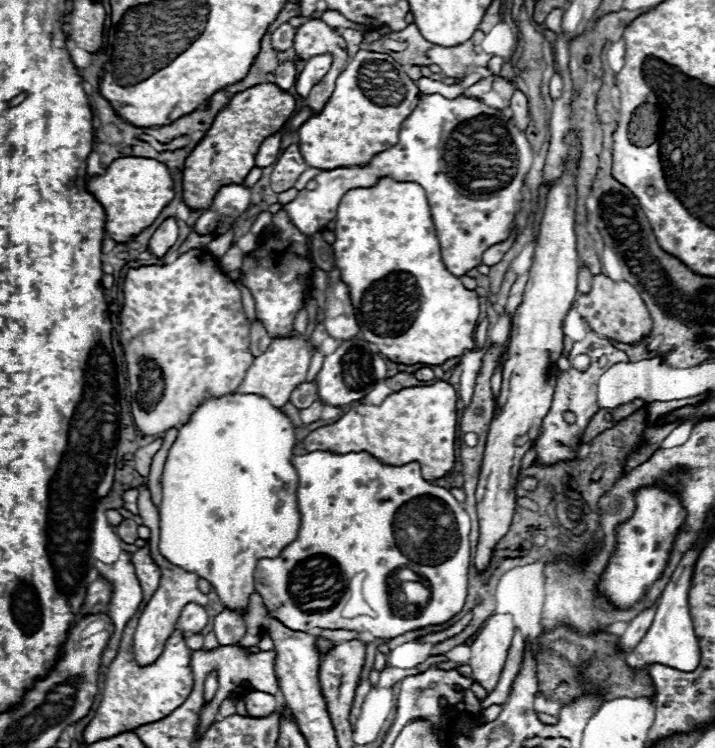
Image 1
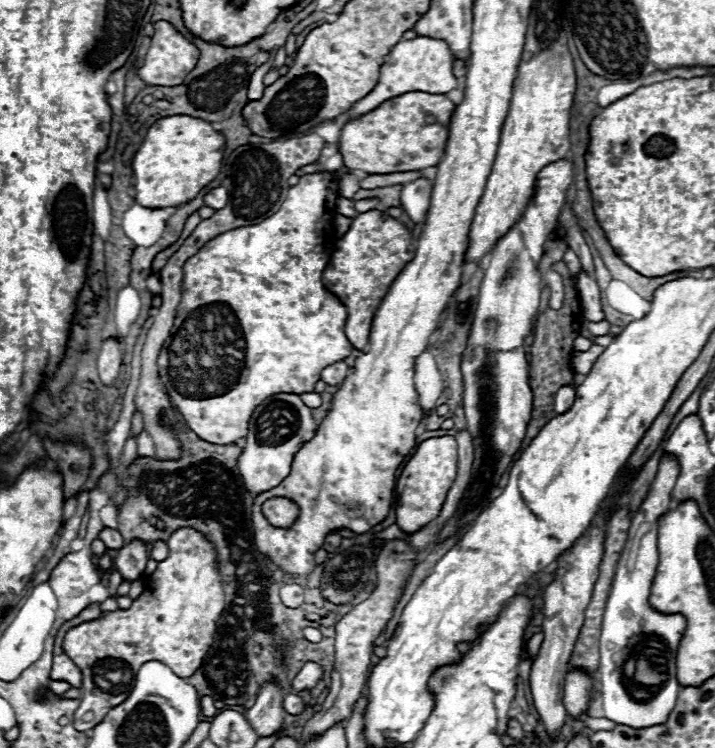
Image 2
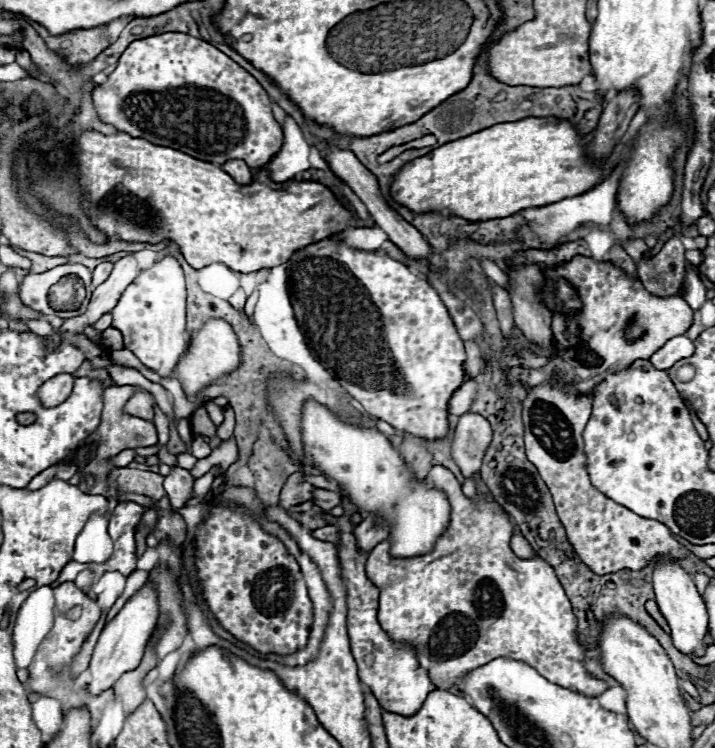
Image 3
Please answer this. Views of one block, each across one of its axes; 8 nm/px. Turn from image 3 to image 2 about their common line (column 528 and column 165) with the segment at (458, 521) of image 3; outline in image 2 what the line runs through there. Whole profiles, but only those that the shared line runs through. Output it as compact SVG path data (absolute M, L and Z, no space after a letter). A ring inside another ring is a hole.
M182 528L168 540L168 558L158 562L154 574L144 580L144 592L134 600L132 608L108 612L106 616L84 622L64 636L64 652L82 672L82 698L74 712L74 728L86 732L94 728L110 708L118 704L106 704L106 692L92 680L94 666L104 658L124 660L134 672L148 660L160 660L168 664L180 678L192 676L208 648L214 642L216 622L224 608L222 576L216 568L214 546L196 530Z

